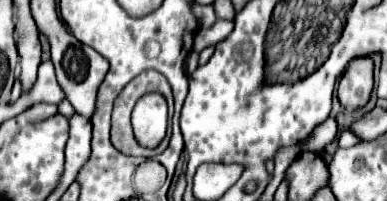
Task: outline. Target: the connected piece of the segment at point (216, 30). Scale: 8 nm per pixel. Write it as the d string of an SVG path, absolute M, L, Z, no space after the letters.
M229 20L215 22L211 28L199 29L194 37L193 50L199 53L207 46L215 46L225 36L229 36L231 30L233 30L233 22L229 22Z

